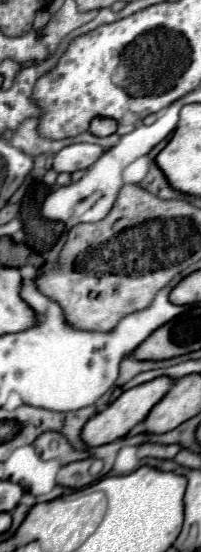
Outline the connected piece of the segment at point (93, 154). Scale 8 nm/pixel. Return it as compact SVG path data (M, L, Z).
M77 143L77 145L69 145L65 149L61 149L55 155L53 161L53 169L57 173L67 171L73 173L77 169L87 169L91 167L101 155L105 153L105 149L101 145L93 145L93 143Z

